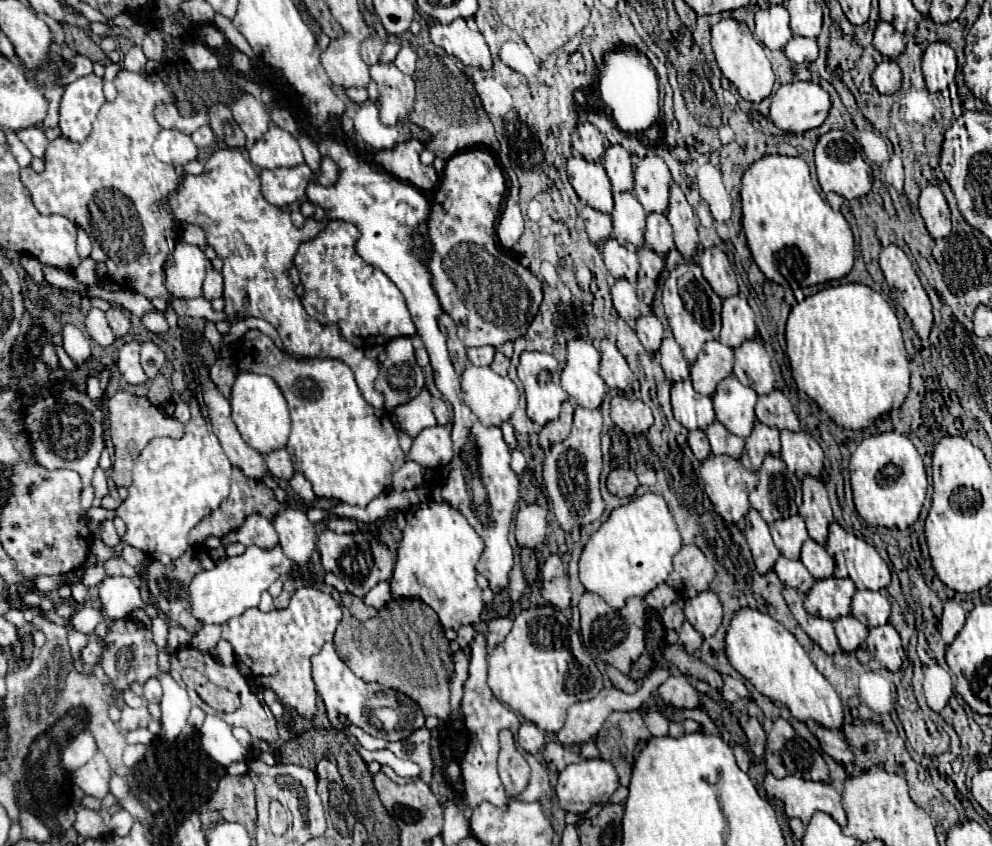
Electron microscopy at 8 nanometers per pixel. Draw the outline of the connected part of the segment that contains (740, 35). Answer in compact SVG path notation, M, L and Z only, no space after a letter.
M733 17L721 19L719 23L715 23L711 27L711 45L713 45L713 53L715 53L715 59L717 59L721 73L737 87L739 95L745 101L759 103L771 95L771 89L775 83L771 63L765 55L763 45L753 37L753 33L749 31L749 27L745 23L735 21Z

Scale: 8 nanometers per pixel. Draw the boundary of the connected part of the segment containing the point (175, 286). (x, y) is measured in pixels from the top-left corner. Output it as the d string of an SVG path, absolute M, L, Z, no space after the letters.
M185 241L175 245L175 253L165 263L165 287L173 299L195 299L203 295L205 263L205 253L199 247Z

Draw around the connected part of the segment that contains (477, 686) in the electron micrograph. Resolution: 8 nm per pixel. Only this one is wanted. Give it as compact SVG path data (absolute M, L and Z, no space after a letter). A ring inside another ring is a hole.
M481 633L473 639L473 645L471 645L469 679L465 681L465 693L463 693L461 709L463 709L465 725L471 733L469 749L463 757L463 761L461 761L463 789L465 789L465 795L467 795L467 803L469 803L467 811L465 811L465 819L469 821L471 811L481 801L489 801L497 807L505 805L507 795L505 795L505 787L501 783L501 777L497 773L497 751L499 751L497 735L499 735L499 729L513 729L513 735L517 737L517 729L521 725L519 717L505 703L501 703L487 685L487 649L485 649L485 635L481 635Z

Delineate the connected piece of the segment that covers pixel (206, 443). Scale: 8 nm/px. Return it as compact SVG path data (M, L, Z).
M191 397L191 421L185 425L185 437L153 439L133 467L129 497L117 509L117 517L125 521L127 533L113 547L97 537L91 549L93 555L97 561L107 561L121 557L125 547L135 547L155 561L173 563L189 549L189 531L229 495L229 483L231 463L213 435L209 421L201 415L195 397Z

